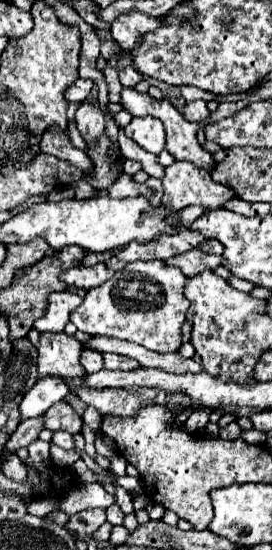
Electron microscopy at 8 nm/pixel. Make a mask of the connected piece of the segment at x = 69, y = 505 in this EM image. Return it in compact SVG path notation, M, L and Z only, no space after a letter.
M80 483L78 489L70 491L70 497L64 497L64 503L60 503L60 509L68 515L74 515L88 507L108 509L112 503L116 503L116 497L106 493L100 483Z

